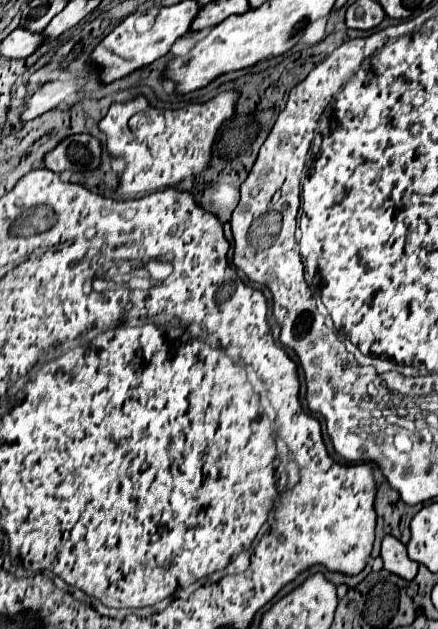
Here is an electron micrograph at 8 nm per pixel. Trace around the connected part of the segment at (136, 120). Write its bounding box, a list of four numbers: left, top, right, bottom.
[99,89,239,197]

